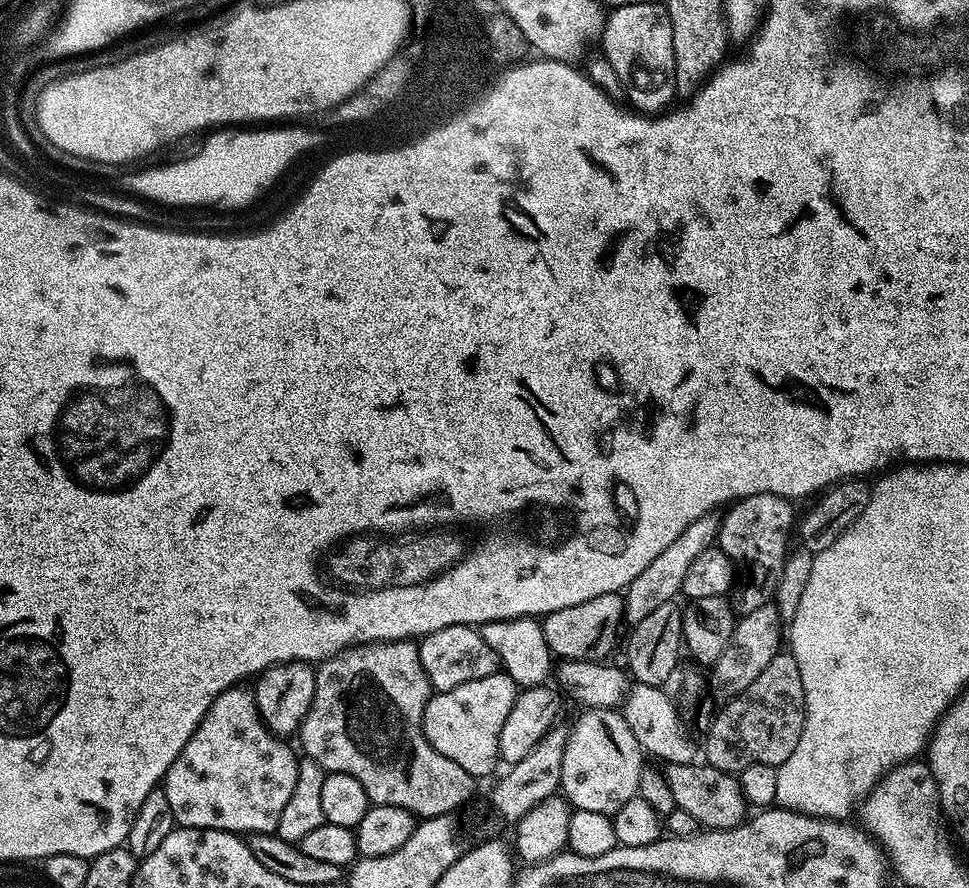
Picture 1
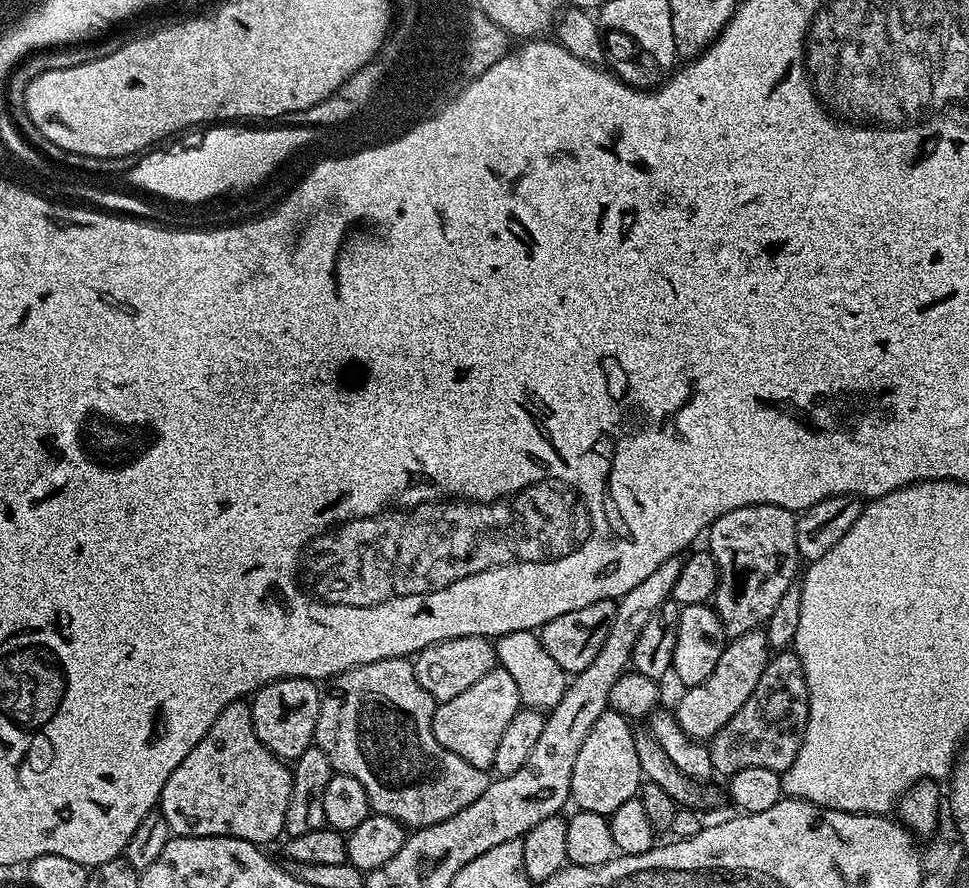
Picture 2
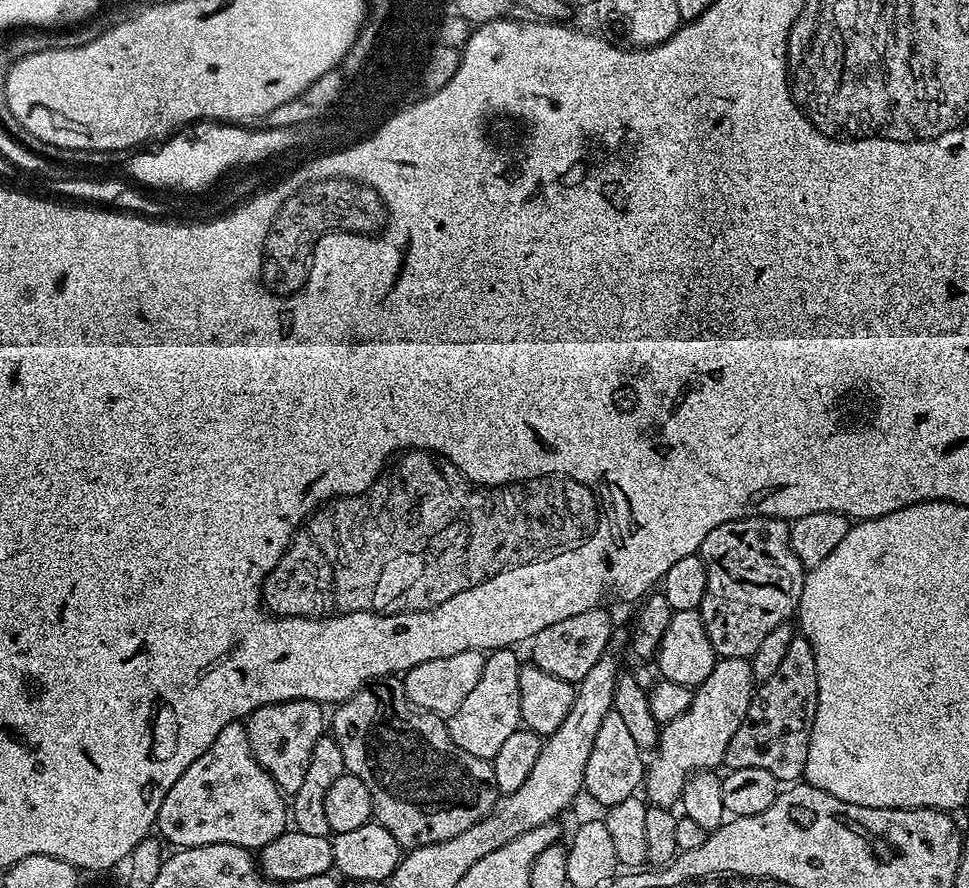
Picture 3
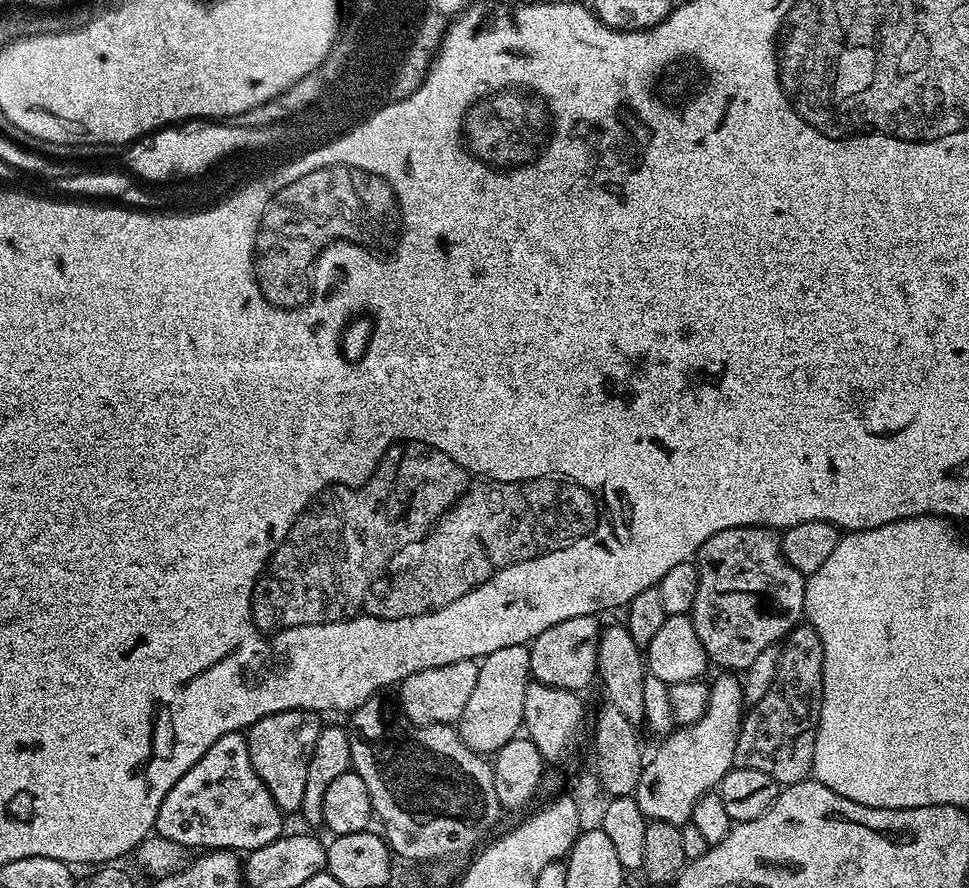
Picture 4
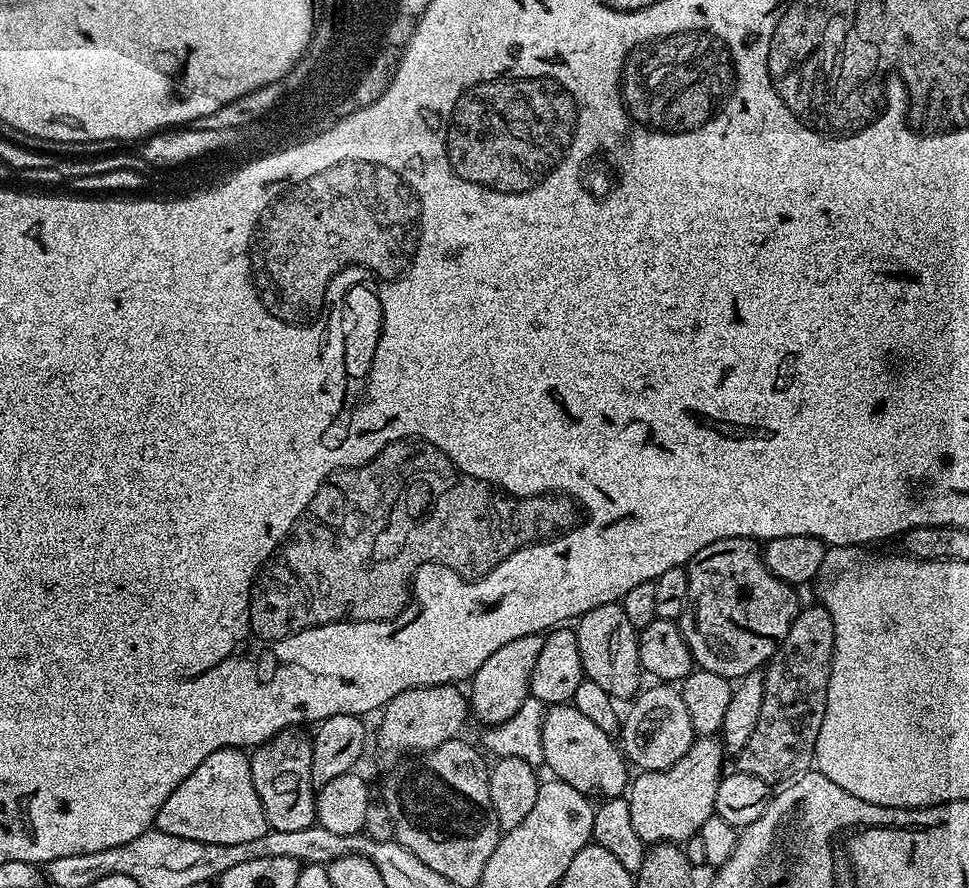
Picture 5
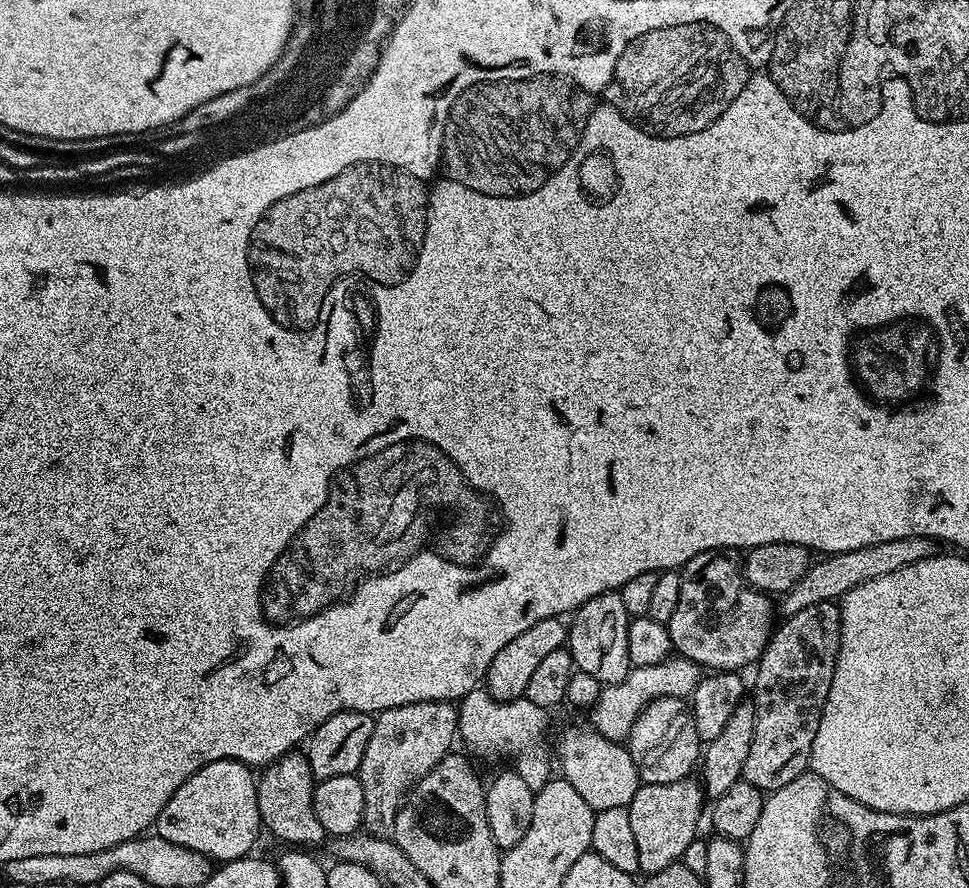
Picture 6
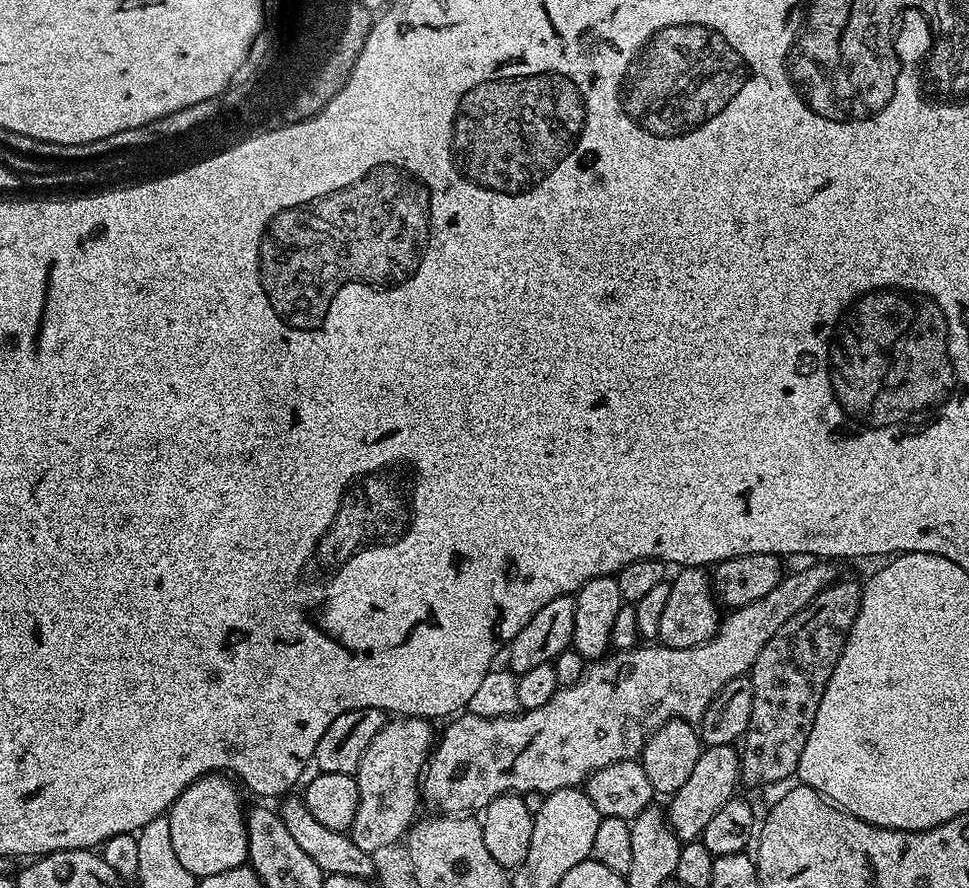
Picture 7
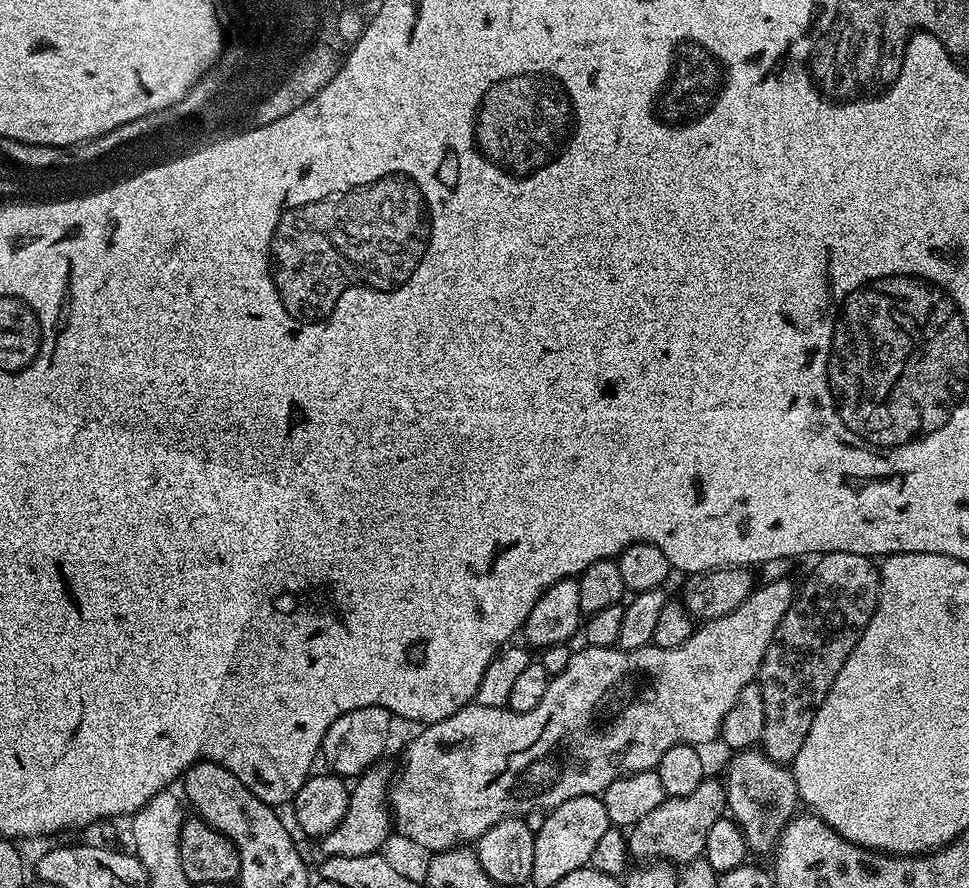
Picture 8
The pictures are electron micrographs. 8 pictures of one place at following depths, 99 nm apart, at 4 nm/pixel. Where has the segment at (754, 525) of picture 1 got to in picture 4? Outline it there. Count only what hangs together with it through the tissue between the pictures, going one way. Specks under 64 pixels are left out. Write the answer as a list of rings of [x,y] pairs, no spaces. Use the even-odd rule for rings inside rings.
[[[722,530],[706,538],[694,563],[698,570],[698,598],[694,598],[690,615],[709,661],[720,670],[749,668],[762,650],[779,645],[801,623],[806,578],[786,562],[775,531]]]

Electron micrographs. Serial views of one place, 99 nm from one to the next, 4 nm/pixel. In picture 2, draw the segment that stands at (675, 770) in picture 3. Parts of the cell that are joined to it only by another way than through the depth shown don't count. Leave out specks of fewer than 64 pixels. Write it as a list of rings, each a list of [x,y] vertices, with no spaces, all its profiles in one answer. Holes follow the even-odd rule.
[[[757,630],[741,636],[731,637],[722,650],[722,658],[718,658],[718,666],[706,678],[706,682],[696,684],[693,688],[681,691],[680,701],[674,707],[676,721],[686,730],[691,740],[711,741],[713,736],[742,710],[746,698],[754,694],[758,686],[758,678],[762,678],[762,670],[766,670],[770,659],[767,631]]]

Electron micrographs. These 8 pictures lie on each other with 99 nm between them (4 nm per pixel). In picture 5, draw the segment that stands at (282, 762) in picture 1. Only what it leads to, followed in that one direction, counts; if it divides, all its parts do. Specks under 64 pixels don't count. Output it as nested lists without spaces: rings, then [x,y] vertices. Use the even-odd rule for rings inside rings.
[[[219,748],[214,754],[210,754],[210,758],[206,758],[206,762],[202,762],[202,766],[191,772],[174,790],[174,794],[166,798],[156,815],[155,827],[178,838],[226,846],[234,846],[234,842],[254,842],[254,838],[262,838],[262,834],[269,831],[268,819],[262,810],[258,790],[254,790],[249,753],[239,748]]]

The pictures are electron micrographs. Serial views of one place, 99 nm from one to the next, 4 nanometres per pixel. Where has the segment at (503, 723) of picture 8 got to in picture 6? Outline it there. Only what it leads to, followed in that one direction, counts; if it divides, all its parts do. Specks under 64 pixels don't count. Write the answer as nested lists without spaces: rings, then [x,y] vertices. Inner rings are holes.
[[[915,536],[914,538],[894,538],[894,542],[874,542],[874,546],[862,546],[862,550],[850,550],[849,552],[834,552],[817,559],[812,567],[790,586],[790,590],[783,593],[778,600],[778,608],[784,611],[785,617],[798,614],[798,610],[806,610],[806,606],[814,606],[818,602],[839,601],[841,596],[845,596],[850,589],[858,586],[862,582],[870,582],[870,578],[882,578],[882,574],[894,574],[894,570],[902,570],[902,566],[914,566],[926,558],[937,555],[937,541],[931,540],[929,536]],[[669,658],[663,664],[655,664],[654,666],[633,667],[632,671],[626,674],[626,678],[622,678],[622,682],[618,682],[614,686],[616,692],[625,692],[628,695],[628,700],[626,697],[620,696],[608,704],[613,689],[608,686],[601,687],[600,697],[596,699],[596,703],[590,709],[591,727],[600,735],[605,736],[607,740],[627,741],[635,720],[652,700],[660,699],[663,696],[691,697],[694,686],[698,686],[701,675],[700,665],[683,658]]]

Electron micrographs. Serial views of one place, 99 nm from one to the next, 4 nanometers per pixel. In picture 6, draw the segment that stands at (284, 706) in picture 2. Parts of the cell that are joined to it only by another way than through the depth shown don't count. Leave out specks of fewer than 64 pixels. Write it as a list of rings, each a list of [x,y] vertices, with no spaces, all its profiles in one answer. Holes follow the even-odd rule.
[[[293,750],[291,752],[285,752],[283,756],[279,756],[275,762],[267,765],[267,767],[259,773],[256,782],[261,825],[263,825],[267,831],[269,828],[278,839],[285,840],[288,846],[310,846],[306,844],[322,843],[323,840],[326,840],[326,834],[322,830],[322,822],[318,822],[318,818],[314,814],[313,787],[314,777],[308,765],[308,757],[303,751]]]

